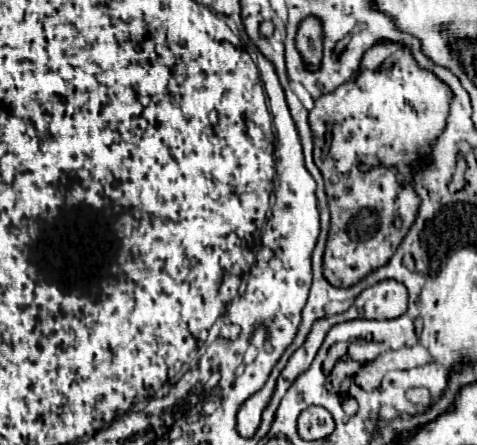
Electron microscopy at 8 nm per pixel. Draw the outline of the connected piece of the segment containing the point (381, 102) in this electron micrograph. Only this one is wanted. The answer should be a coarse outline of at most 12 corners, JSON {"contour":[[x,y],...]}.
{"contour":[[380,40],[314,100],[332,226],[348,288],[412,228],[412,186],[448,84]]}

